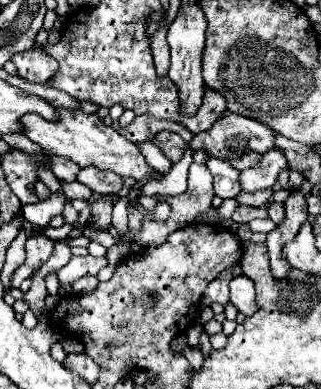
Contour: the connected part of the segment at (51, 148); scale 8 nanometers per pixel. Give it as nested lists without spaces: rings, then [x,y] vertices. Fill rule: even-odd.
[[[57,108],[57,120],[45,120],[39,114],[25,114],[19,118],[23,126],[23,134],[41,146],[41,150],[49,156],[65,156],[79,164],[81,168],[95,166],[99,170],[111,170],[119,176],[131,176],[135,180],[143,180],[151,174],[145,158],[139,154],[137,146],[117,134],[111,126],[107,126],[99,114],[83,114],[81,110]]]

